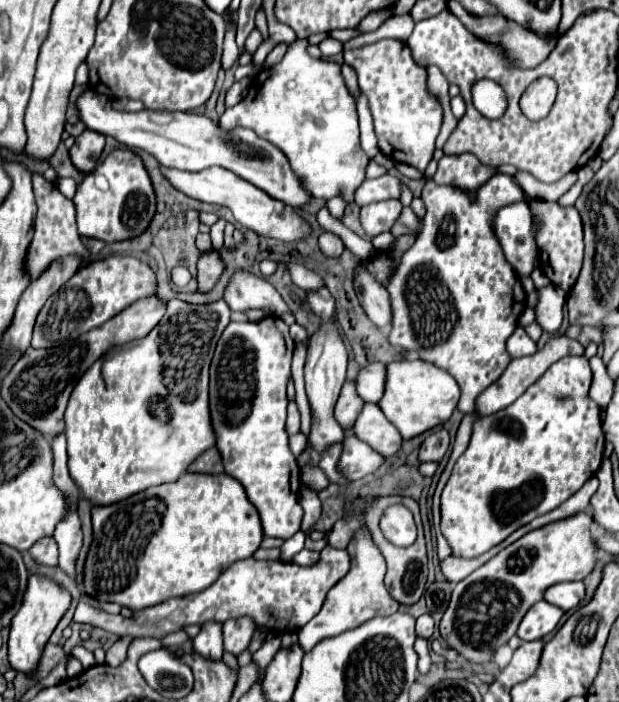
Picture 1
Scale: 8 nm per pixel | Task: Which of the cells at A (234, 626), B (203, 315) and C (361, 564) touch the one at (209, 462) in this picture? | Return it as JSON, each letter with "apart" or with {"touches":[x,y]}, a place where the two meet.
{"A":"apart","B":{"touches":[199,455]},"C":"apart"}

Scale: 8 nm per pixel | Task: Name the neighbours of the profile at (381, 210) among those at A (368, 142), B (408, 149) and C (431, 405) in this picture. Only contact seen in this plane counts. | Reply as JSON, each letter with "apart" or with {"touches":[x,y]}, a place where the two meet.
{"A":"apart","B":"apart","C":"apart"}

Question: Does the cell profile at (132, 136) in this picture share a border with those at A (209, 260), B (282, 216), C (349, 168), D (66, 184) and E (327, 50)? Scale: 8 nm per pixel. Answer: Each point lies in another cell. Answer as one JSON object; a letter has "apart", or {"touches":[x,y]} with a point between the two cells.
{"A":"apart","B":{"touches":[237,176]},"C":{"touches":[273,146]},"D":"apart","E":"apart"}

